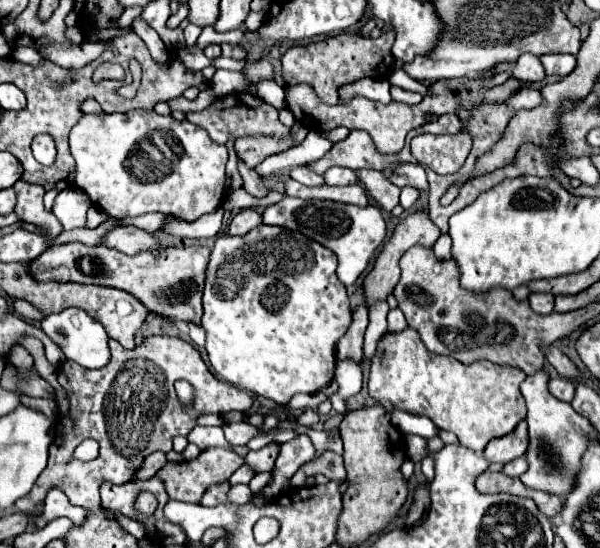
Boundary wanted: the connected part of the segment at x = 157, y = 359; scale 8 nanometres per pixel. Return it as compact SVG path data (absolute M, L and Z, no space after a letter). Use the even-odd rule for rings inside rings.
M148 337L144 339L136 349L124 349L118 341L108 339L110 345L110 363L104 365L102 369L84 369L80 365L68 365L62 363L58 367L58 383L66 393L66 399L70 403L70 409L66 413L60 413L58 417L58 427L56 427L56 439L50 445L50 457L46 469L40 473L34 489L16 501L16 507L20 511L32 511L36 503L44 501L46 491L50 487L60 487L72 505L86 507L92 515L100 513L100 497L98 489L104 481L111 481L114 484L124 484L132 481L132 473L140 467L146 455L154 451L164 451L168 453L172 449L172 439L176 435L188 435L190 429L196 425L196 417L202 413L226 413L226 411L248 411L254 397L248 391L236 389L234 385L226 381L218 381L202 361L198 349L178 337ZM176 379L186 379L194 391L196 391L196 403L194 409L182 409L174 391L174 381ZM82 439L96 439L100 443L100 455L94 461L80 461L74 457L76 445L82 443Z

